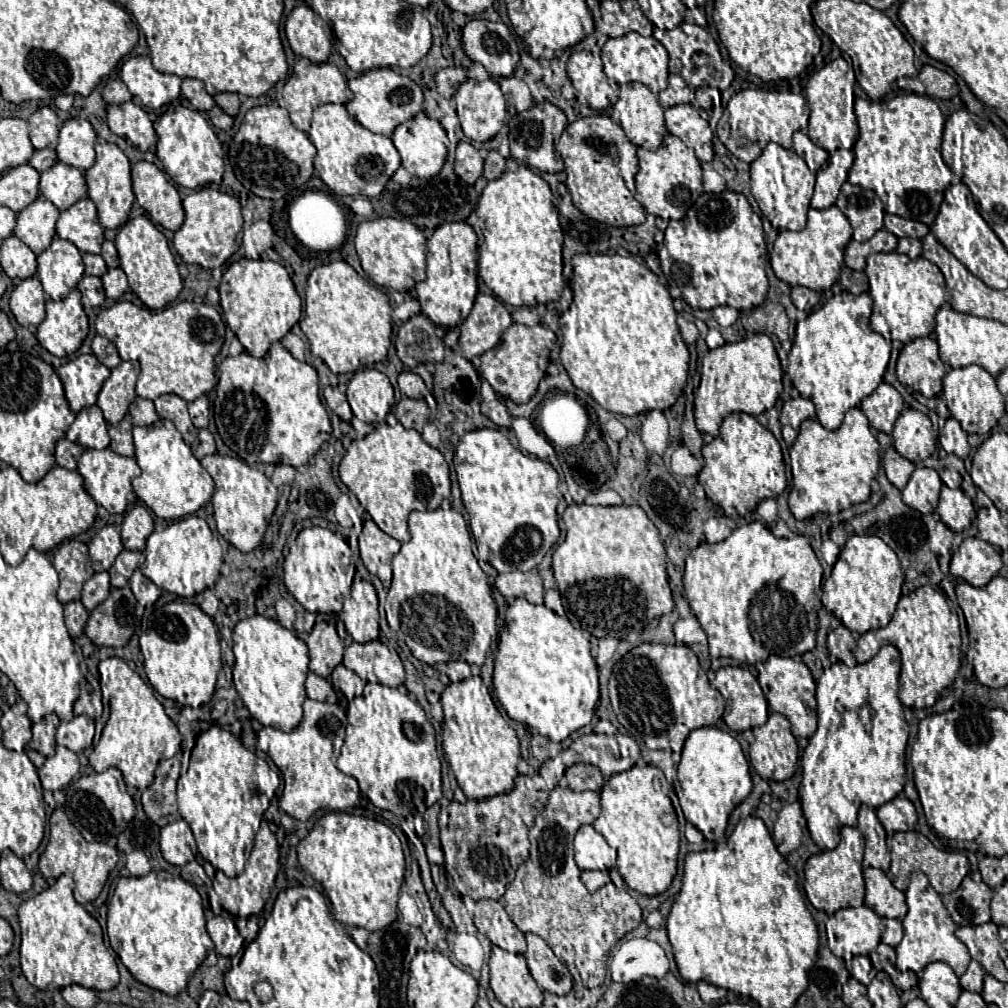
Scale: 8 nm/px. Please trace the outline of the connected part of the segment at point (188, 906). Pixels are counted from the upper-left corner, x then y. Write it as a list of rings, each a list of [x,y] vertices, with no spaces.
[[[167,871],[119,879],[107,905],[107,935],[129,973],[139,983],[167,995],[185,991],[189,977],[213,949],[213,941],[205,929],[201,895],[191,883]]]

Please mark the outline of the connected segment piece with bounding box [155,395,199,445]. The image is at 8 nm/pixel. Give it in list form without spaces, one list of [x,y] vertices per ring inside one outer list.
[[[161,395],[155,399],[157,413],[163,419],[169,419],[175,423],[175,427],[181,431],[187,445],[191,445],[197,439],[197,427],[191,423],[191,417],[187,413],[187,401],[179,395]]]

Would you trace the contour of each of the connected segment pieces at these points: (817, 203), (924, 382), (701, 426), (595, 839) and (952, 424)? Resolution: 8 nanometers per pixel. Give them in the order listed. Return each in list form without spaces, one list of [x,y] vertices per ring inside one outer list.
[[[839,149],[829,155],[829,159],[817,171],[817,183],[815,183],[811,207],[827,209],[827,207],[835,205],[835,199],[839,195],[841,185],[847,181],[847,173],[849,173],[851,165],[853,165],[851,151]]]
[[[925,337],[907,343],[897,359],[899,383],[913,387],[925,397],[941,393],[941,381],[945,377],[945,365],[937,353],[937,341]]]
[[[755,333],[749,339],[726,343],[723,347],[709,349],[703,357],[701,381],[695,395],[695,423],[701,433],[713,437],[719,435],[721,421],[733,413],[743,411],[749,415],[761,415],[771,409],[783,391],[783,371],[775,345],[769,335]]]
[[[583,825],[575,835],[575,863],[579,869],[609,871],[615,865],[617,853],[607,845],[605,837],[591,825]]]
[[[949,417],[945,427],[941,429],[939,443],[946,453],[953,453],[961,459],[965,459],[969,455],[968,434],[961,429],[957,419],[953,419],[953,417]]]

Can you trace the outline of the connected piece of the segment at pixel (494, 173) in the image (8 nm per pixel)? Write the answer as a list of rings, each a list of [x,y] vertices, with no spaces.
[[[489,151],[487,159],[485,159],[485,173],[483,177],[487,181],[493,181],[493,179],[499,179],[505,171],[505,159],[497,153],[497,151]]]

